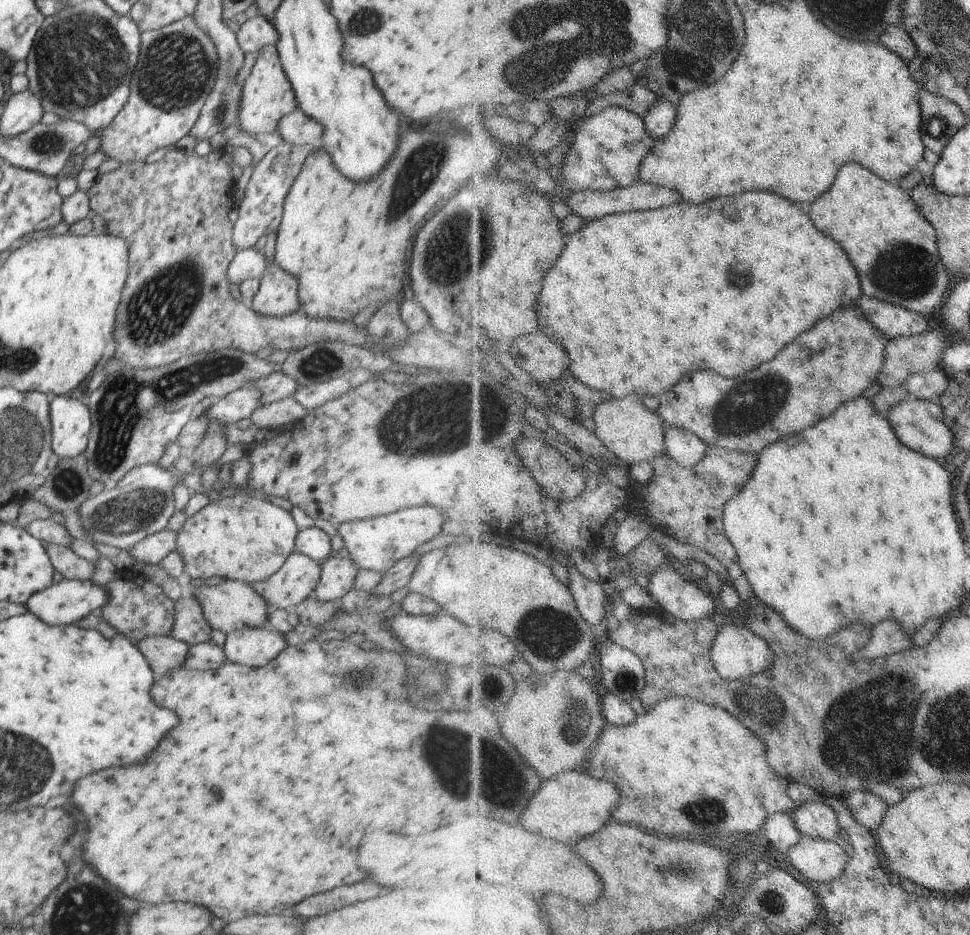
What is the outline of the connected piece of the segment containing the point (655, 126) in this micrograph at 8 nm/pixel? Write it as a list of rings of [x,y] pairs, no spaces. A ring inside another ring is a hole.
[[[661,97],[645,116],[648,132],[654,140],[662,140],[674,132],[678,122],[678,105]]]

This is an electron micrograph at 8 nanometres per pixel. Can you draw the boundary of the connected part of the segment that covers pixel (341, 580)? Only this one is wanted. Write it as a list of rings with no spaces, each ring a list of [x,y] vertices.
[[[333,553],[323,564],[321,577],[316,585],[314,593],[320,602],[338,603],[352,588],[358,567],[349,558],[342,558]]]

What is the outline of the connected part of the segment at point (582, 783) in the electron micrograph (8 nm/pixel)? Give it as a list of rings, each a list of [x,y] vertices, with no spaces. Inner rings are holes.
[[[587,769],[563,772],[548,780],[540,794],[530,802],[522,816],[522,824],[542,836],[552,836],[564,844],[578,844],[580,840],[602,832],[614,821],[614,812],[620,804],[620,790],[614,780],[602,780],[592,776]]]

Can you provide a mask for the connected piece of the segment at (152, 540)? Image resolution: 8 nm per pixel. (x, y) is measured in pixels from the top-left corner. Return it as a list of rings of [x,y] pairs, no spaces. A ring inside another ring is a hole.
[[[170,529],[150,534],[137,542],[130,553],[134,560],[144,564],[161,564],[176,549],[177,533]]]

